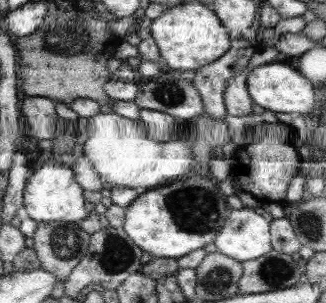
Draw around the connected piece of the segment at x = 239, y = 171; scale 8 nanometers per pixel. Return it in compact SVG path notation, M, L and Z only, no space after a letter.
M266 123L255 124L252 127L251 143L236 147L235 164L231 165L231 171L243 193L247 191L248 195L249 193L253 195L253 199L263 199L263 201L275 203L285 197L287 185L297 175L299 161L303 161L303 159L299 159L297 151L291 145L277 143L273 133L265 135L265 131L261 131L261 129L264 129L266 125Z

